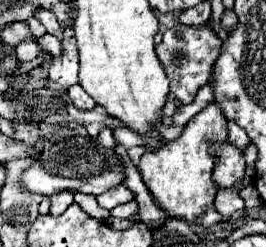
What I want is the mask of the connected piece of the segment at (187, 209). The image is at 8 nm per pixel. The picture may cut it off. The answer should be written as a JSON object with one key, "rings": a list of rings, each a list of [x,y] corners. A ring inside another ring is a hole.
{"rings":[[[209,101],[207,107],[185,125],[183,133],[177,139],[163,141],[159,149],[147,149],[141,155],[141,177],[151,191],[155,203],[163,211],[173,213],[173,217],[183,217],[183,221],[189,223],[201,223],[205,227],[221,221],[221,213],[213,207],[217,187],[211,179],[213,167],[219,159],[211,155],[211,149],[215,145],[221,145],[223,141],[227,141],[227,119],[221,107],[215,101]]]}

